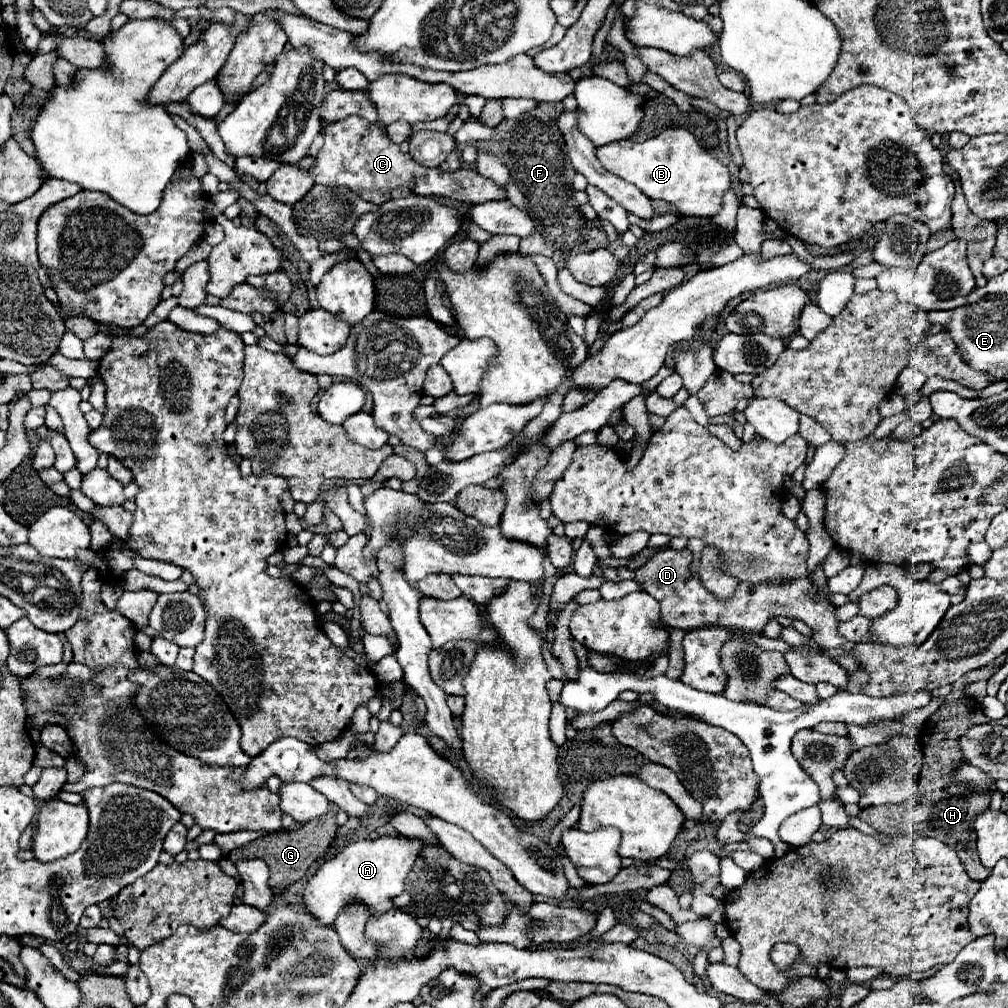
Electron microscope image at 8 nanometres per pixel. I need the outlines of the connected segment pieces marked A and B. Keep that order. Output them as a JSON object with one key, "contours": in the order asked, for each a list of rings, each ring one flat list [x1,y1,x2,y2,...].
{"contours":[[[383,835,375,841,355,841,345,847,337,857,323,863,305,889,305,907,315,919,333,925,337,913,351,901,365,903,371,913,385,913,395,909,393,897,405,891,405,879,415,859,423,849,421,839,407,839,401,835]],[[665,129,641,143,617,141,597,147,595,155,607,171,637,185,647,197,675,205,683,215,713,217,721,209,723,191,731,187,729,169,709,155,687,129]]]}

